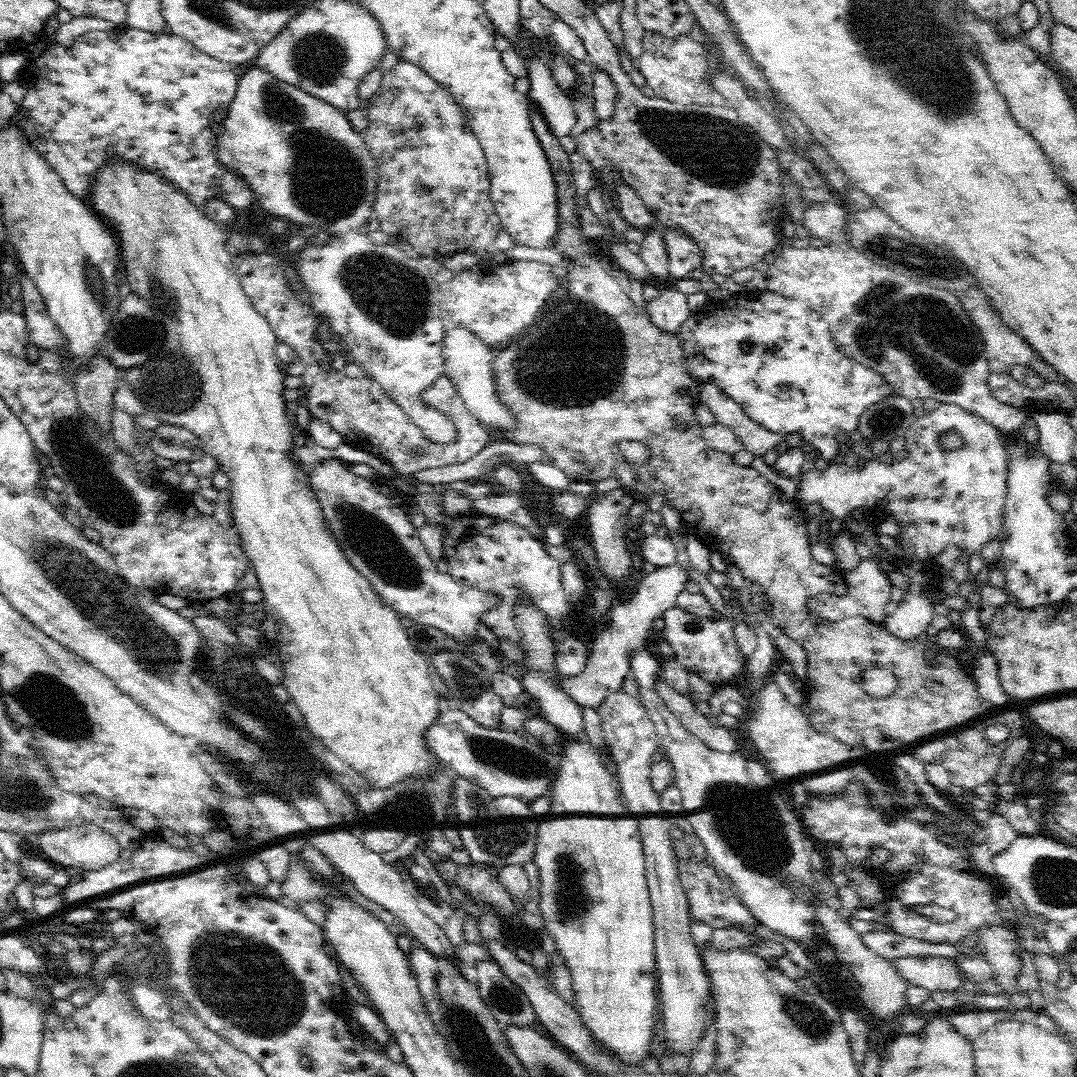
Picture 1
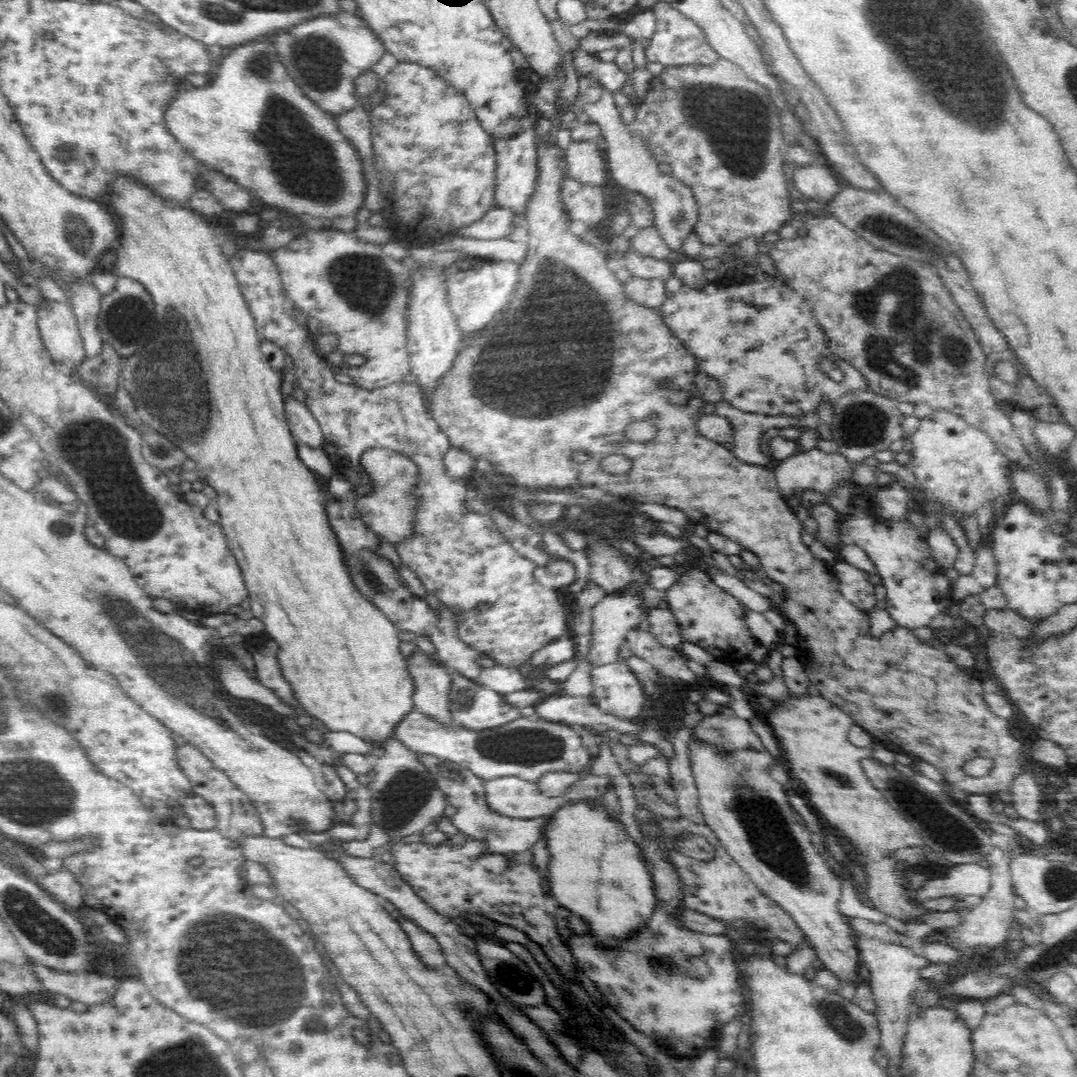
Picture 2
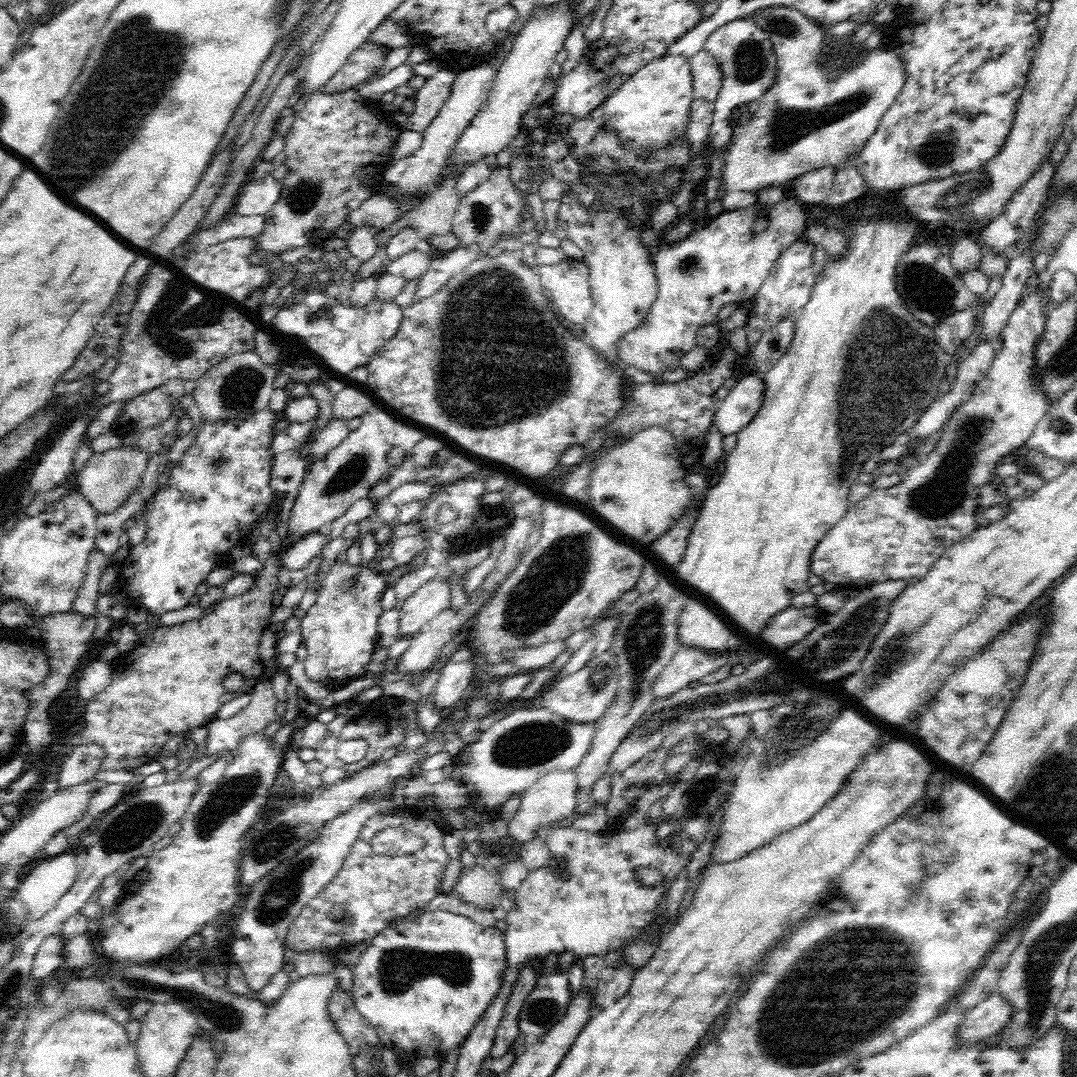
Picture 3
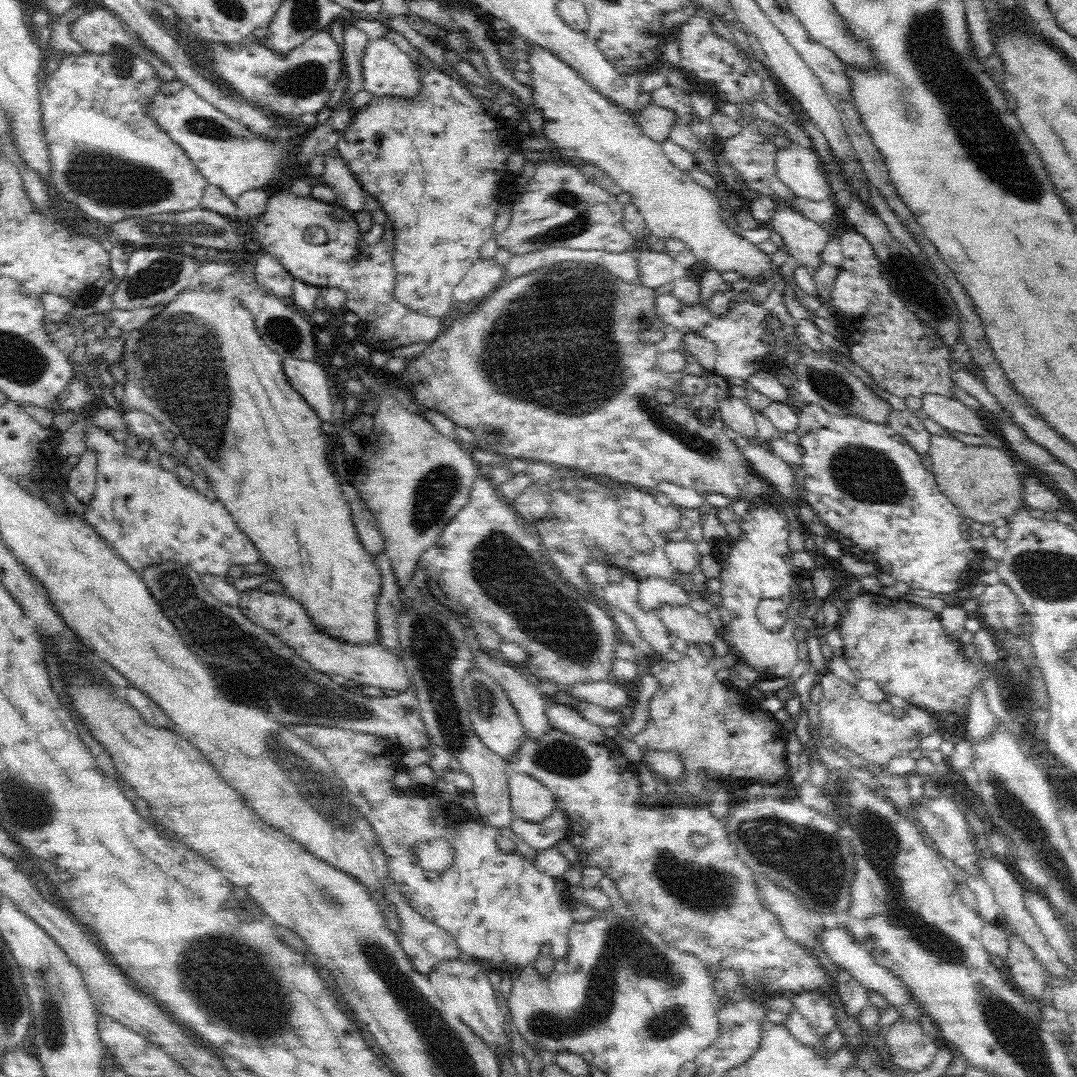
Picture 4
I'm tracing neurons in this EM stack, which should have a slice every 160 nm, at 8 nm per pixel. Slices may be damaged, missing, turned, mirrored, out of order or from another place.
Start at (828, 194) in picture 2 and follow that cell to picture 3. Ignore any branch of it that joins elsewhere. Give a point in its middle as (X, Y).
(257, 196)

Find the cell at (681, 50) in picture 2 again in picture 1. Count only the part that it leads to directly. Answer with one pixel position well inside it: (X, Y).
(677, 70)

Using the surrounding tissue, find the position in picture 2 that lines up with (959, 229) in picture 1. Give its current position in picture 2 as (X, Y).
(964, 219)

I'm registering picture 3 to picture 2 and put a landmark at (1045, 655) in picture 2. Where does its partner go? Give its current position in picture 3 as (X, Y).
(40, 643)

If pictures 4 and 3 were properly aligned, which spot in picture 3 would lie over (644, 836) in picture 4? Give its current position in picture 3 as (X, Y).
(431, 822)

